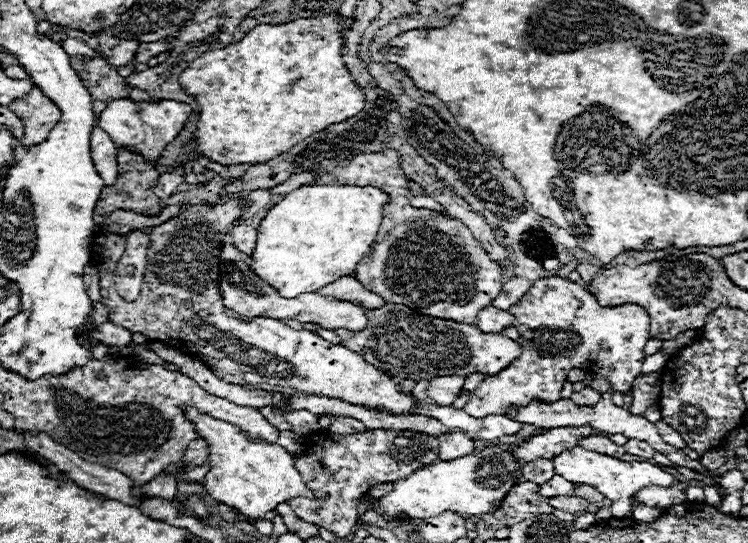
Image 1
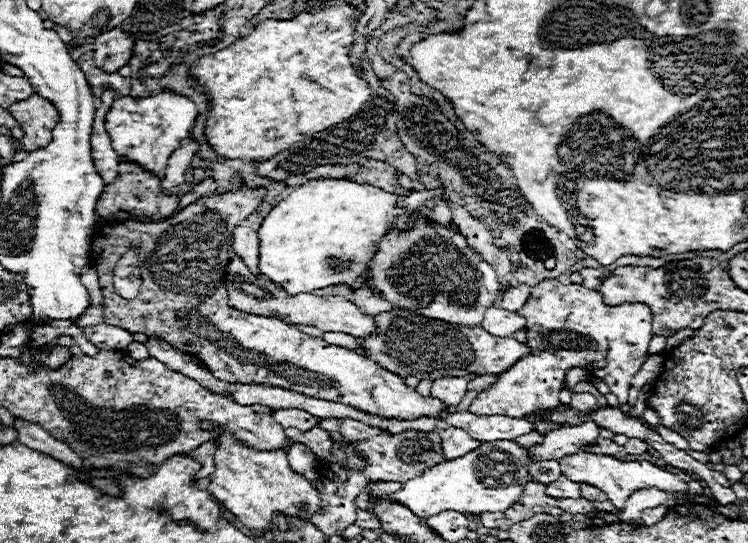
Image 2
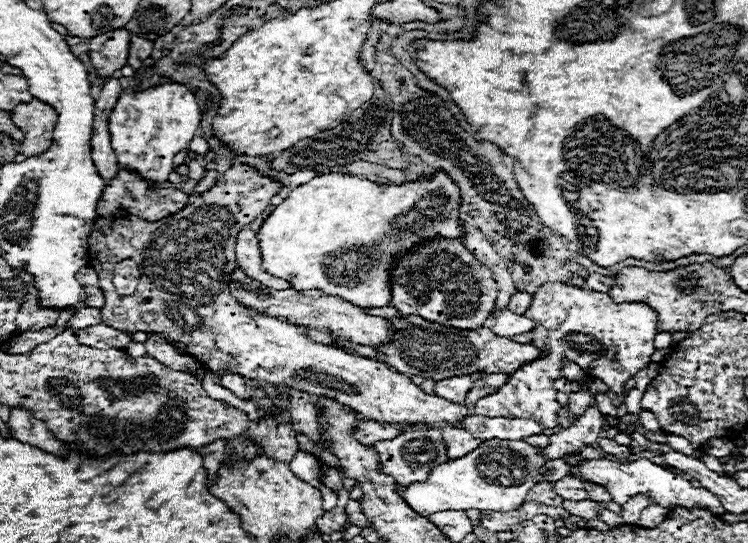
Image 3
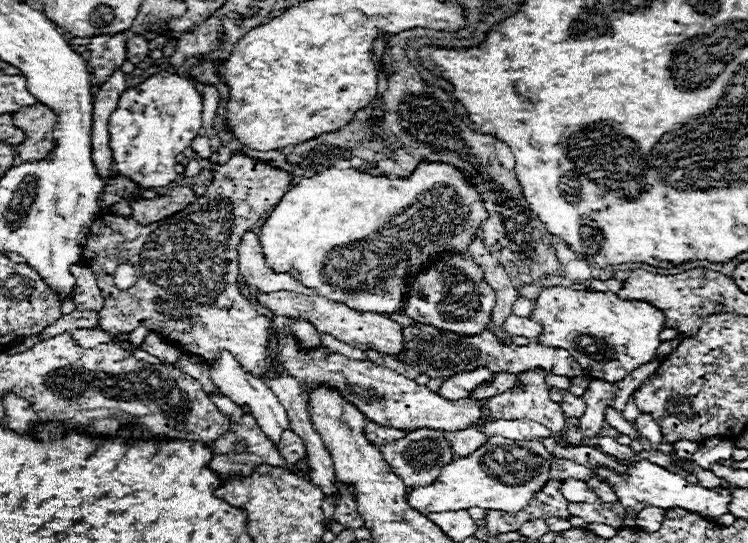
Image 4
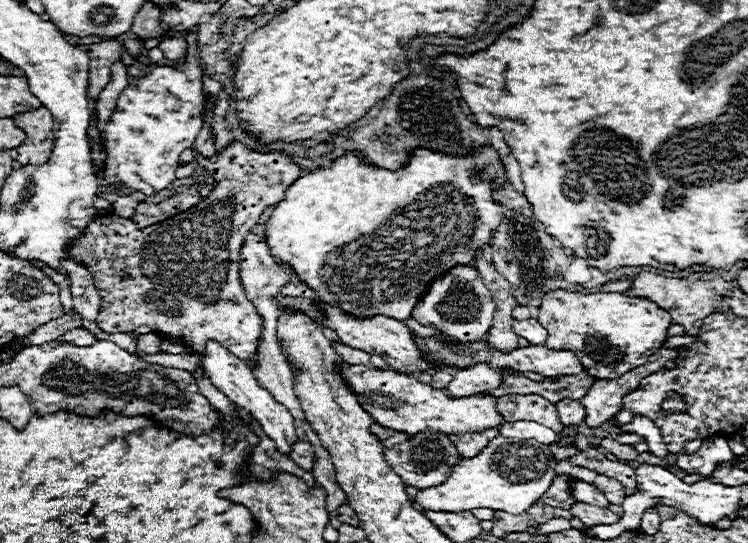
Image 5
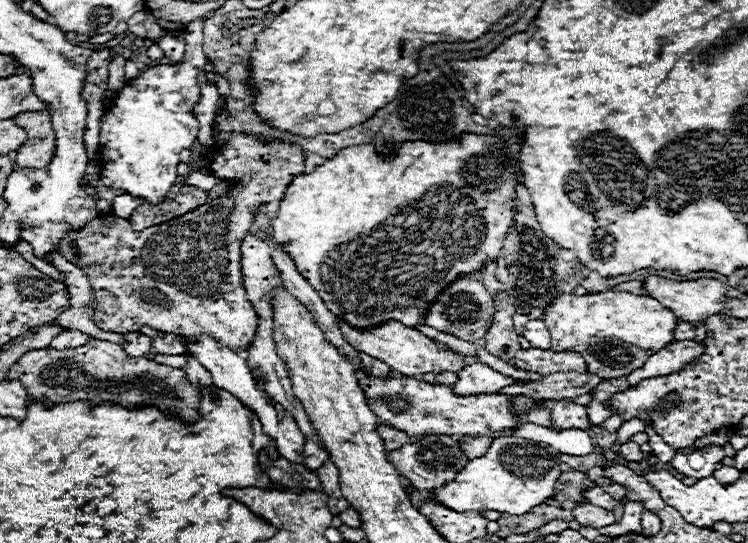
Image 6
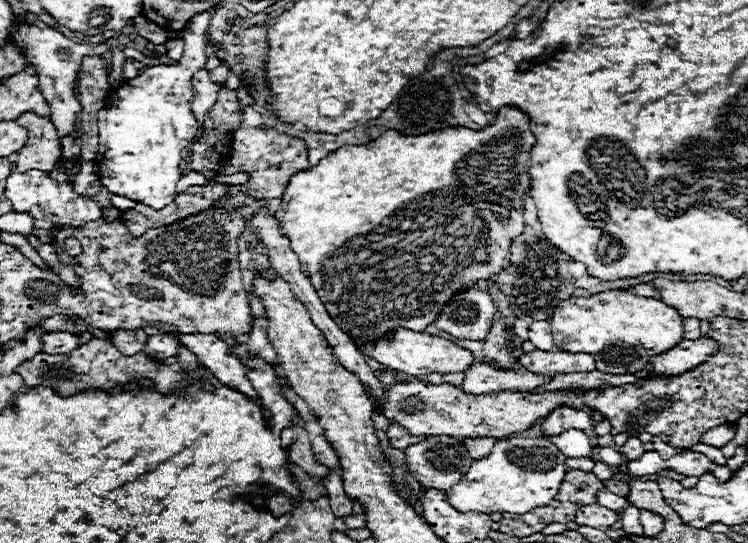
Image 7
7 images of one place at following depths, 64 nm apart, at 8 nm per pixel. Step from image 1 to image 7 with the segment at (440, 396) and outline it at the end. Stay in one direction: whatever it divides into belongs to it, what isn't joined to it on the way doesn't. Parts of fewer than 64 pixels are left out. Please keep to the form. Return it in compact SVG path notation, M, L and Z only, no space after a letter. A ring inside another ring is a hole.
M474 362L466 370L466 380L462 388L466 392L500 392L504 390L534 390L538 386L546 386L552 376L534 374L530 370L516 372L516 370L496 370L488 364Z

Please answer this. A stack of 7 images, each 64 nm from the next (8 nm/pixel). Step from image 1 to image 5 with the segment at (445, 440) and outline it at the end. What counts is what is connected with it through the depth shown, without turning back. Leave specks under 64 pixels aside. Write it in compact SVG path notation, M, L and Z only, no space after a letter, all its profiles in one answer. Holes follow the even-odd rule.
M476 432L476 434L454 434L450 436L450 440L454 440L454 446L458 448L458 452L464 456L464 458L472 458L476 454L480 454L490 438L484 434L484 432Z

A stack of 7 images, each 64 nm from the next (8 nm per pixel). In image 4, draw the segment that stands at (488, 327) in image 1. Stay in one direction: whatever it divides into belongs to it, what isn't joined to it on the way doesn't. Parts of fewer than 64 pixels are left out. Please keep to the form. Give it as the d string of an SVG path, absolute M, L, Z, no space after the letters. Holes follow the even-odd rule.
M508 316L504 322L504 330L510 336L524 336L530 340L536 340L542 334L542 326L530 318L518 318L518 316Z

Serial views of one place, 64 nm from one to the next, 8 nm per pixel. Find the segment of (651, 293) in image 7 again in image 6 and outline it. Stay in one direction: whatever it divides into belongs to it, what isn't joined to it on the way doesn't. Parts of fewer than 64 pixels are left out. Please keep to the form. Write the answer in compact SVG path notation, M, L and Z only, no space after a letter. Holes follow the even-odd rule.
M637 280L621 283L615 286L613 290L630 292L636 295L647 295L642 283Z

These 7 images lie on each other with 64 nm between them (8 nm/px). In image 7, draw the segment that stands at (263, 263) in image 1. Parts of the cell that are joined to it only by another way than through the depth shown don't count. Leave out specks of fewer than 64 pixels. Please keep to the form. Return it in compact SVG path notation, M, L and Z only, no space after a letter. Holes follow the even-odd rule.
M502 106L496 118L482 130L470 130L464 126L450 126L430 130L420 136L402 136L396 130L384 132L380 138L360 146L342 146L322 158L314 168L296 172L282 196L276 220L282 224L284 234L290 238L290 248L302 260L302 270L314 284L322 304L334 322L352 338L356 346L364 346L370 340L380 340L396 328L410 328L414 332L426 332L430 324L438 320L450 298L462 290L476 286L480 280L492 280L510 266L510 246L524 232L524 198L530 192L530 150L536 138L530 130L530 116L516 106Z

